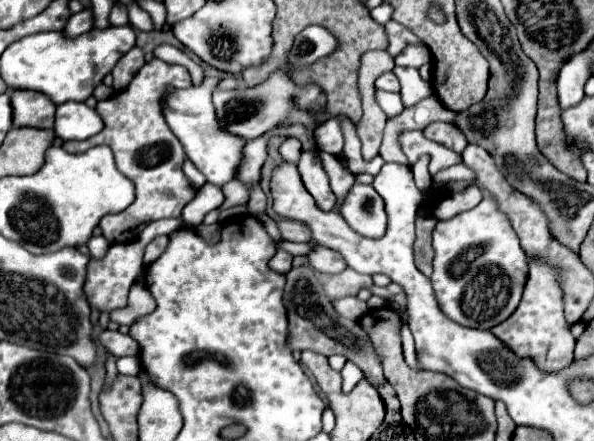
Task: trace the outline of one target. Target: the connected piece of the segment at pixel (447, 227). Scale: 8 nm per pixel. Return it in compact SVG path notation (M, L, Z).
M485 196L481 204L475 206L473 210L461 212L449 220L439 220L433 230L433 250L435 250L435 258L433 258L431 284L439 308L447 318L467 328L491 330L493 326L501 324L515 312L515 308L521 302L529 266L527 266L527 256L519 246L519 238L511 230L507 216L497 210L495 200Z

